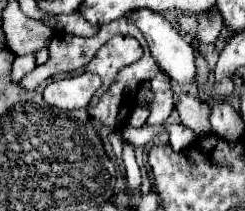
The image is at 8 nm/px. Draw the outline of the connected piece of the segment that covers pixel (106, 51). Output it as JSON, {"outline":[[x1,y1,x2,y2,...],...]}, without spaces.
{"outline":[[114,36,96,53,96,58,84,67,84,70,96,72,102,76,103,84,89,105,98,104,100,96,112,86,116,72,124,66,130,66,142,58,142,46,132,36]]}

